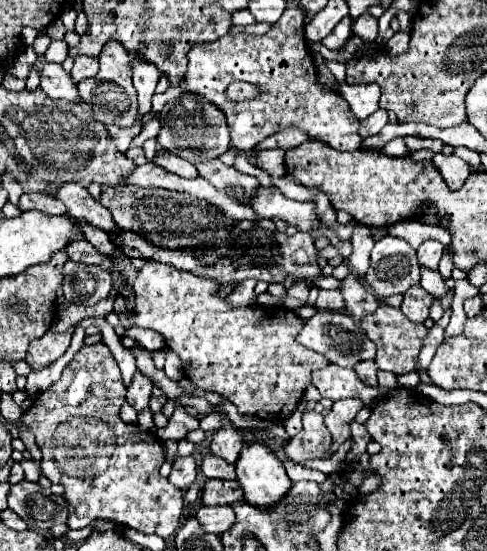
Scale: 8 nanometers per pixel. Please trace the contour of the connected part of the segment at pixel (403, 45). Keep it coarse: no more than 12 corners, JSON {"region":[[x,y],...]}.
{"region":[[404,31],[388,41],[388,55],[398,55],[408,51],[410,35]]}

